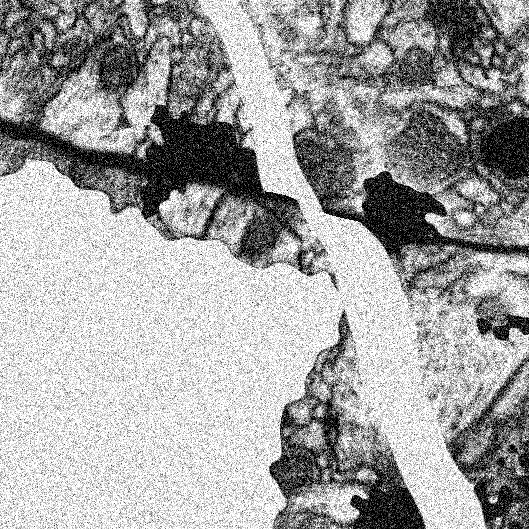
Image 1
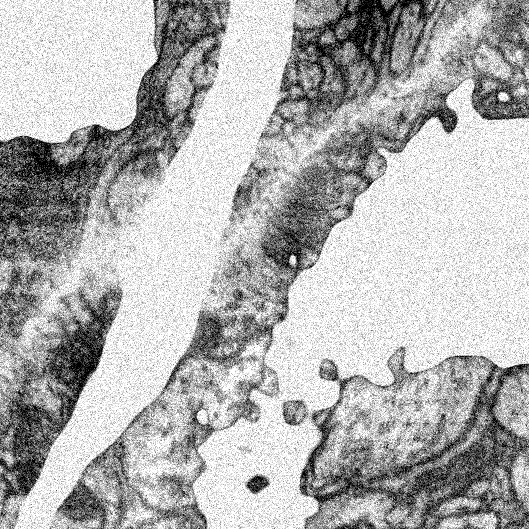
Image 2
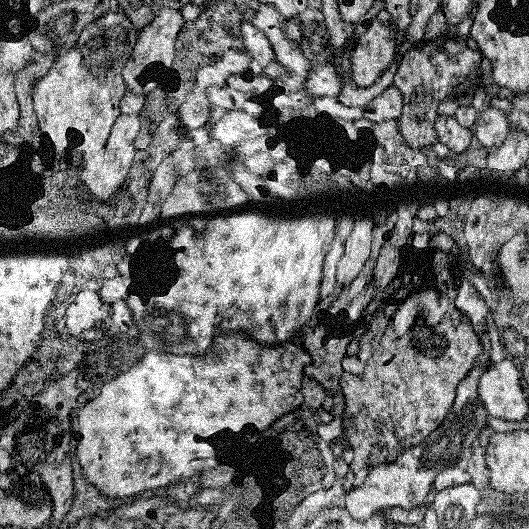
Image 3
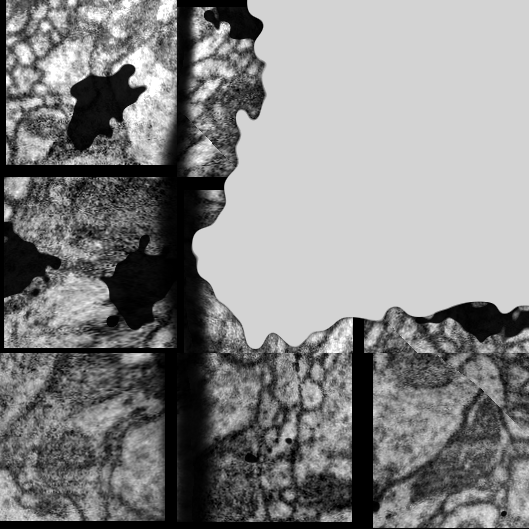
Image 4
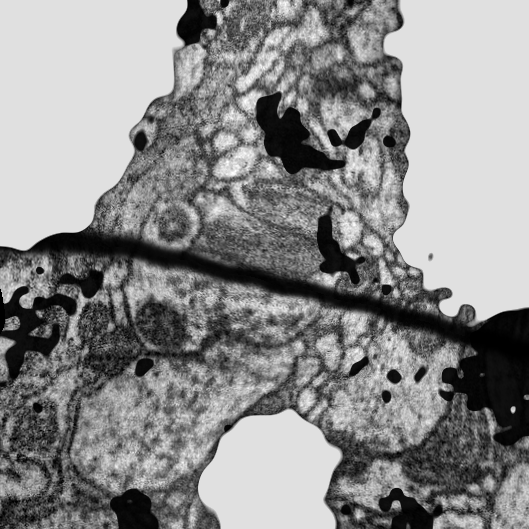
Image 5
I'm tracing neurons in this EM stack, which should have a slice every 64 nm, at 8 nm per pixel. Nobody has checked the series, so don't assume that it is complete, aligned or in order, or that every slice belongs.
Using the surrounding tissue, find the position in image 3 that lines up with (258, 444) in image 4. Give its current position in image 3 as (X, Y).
(314, 413)

